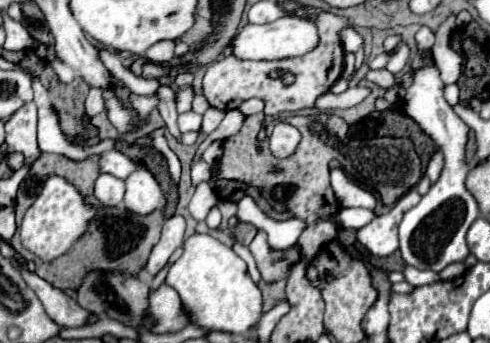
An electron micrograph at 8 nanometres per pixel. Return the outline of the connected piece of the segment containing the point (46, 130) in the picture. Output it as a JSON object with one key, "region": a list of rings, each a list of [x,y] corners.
{"region":[[[33,77],[33,93],[35,93],[35,103],[37,103],[37,140],[41,153],[53,152],[57,155],[65,155],[69,159],[87,159],[89,155],[111,149],[107,141],[101,141],[93,147],[77,147],[73,142],[69,142],[59,127],[59,121],[49,101],[47,89],[37,77]]]}

